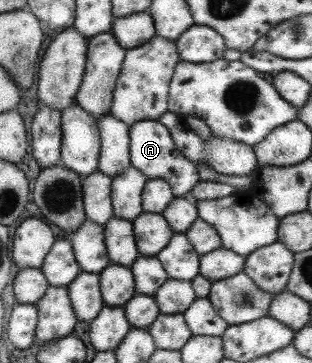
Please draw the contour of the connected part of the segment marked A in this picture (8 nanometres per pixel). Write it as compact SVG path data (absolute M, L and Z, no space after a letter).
M157 120L136 121L128 129L130 166L148 179L161 179L171 188L173 197L184 197L199 181L197 168L183 157L173 143L167 128Z

